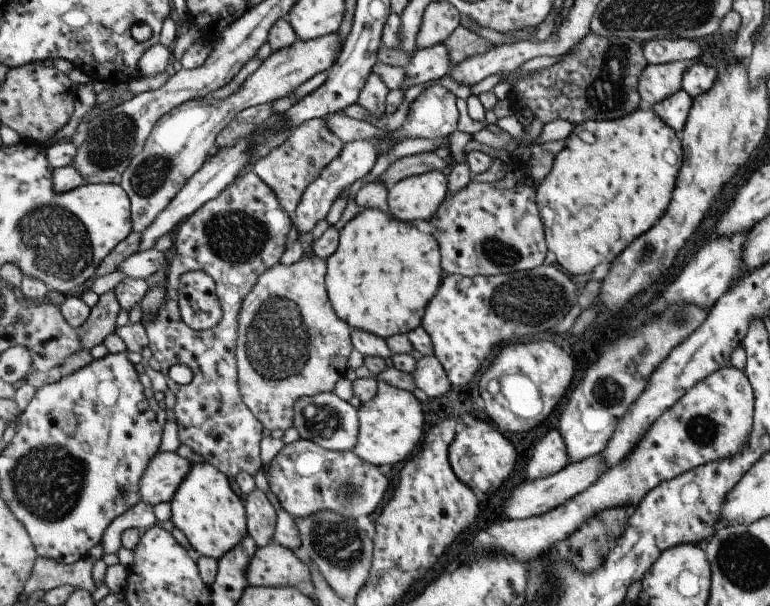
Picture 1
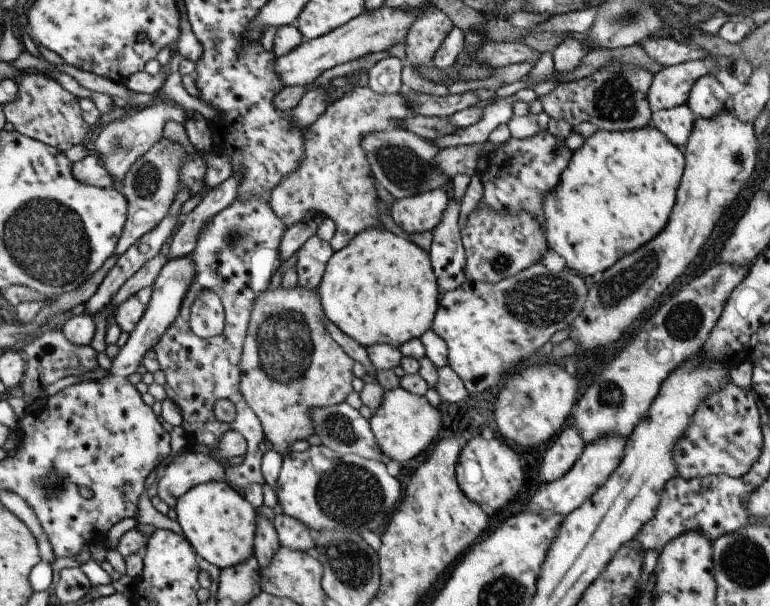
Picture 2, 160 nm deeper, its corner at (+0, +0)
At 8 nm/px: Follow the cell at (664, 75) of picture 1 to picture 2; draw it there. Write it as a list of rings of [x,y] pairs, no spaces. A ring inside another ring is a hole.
[[[701,59],[653,69],[646,94],[651,113],[685,105],[693,83],[708,74],[708,66]]]

